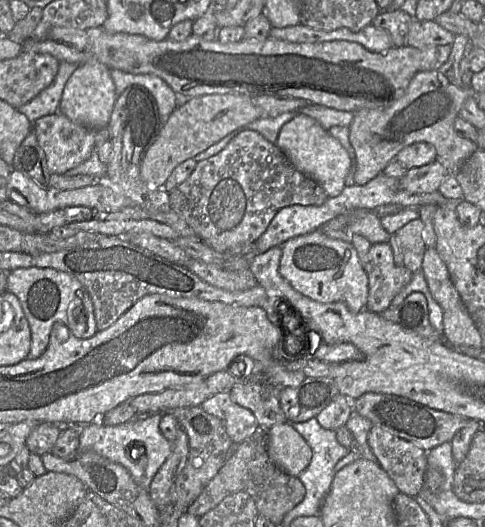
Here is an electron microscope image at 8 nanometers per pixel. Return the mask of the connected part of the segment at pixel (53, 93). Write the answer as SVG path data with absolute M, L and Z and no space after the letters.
M66 61L60 62L54 81L32 100L18 107L17 110L25 115L31 123L41 117L56 113L64 87L78 66L80 65Z

